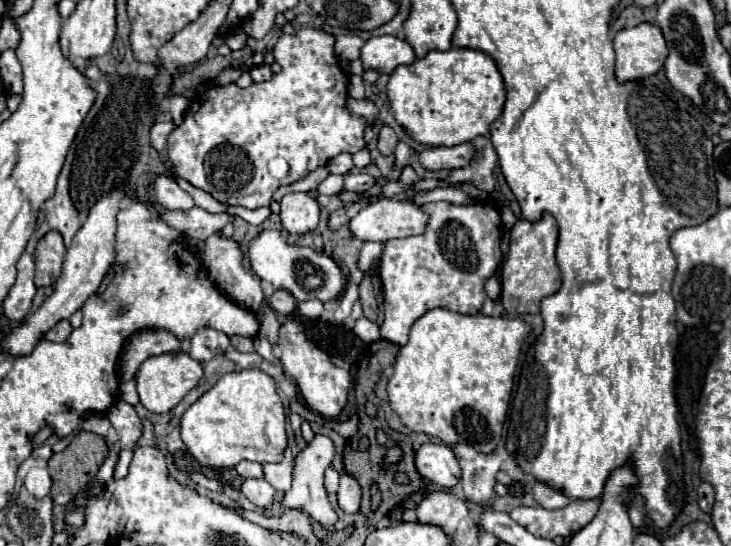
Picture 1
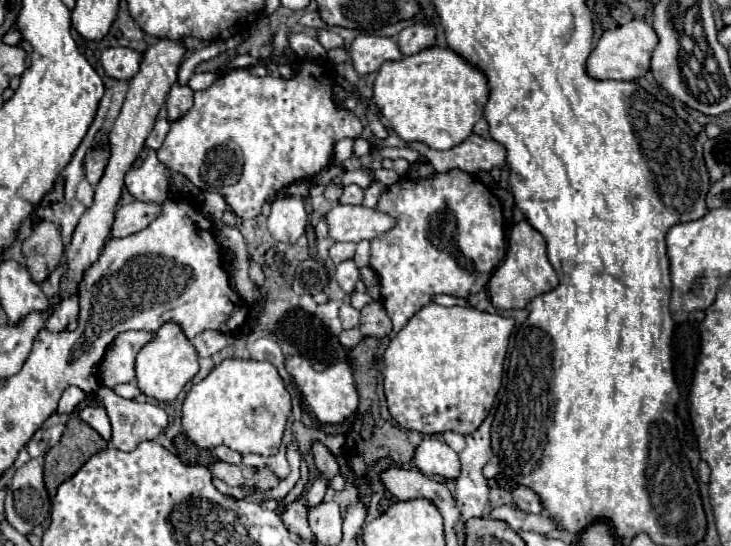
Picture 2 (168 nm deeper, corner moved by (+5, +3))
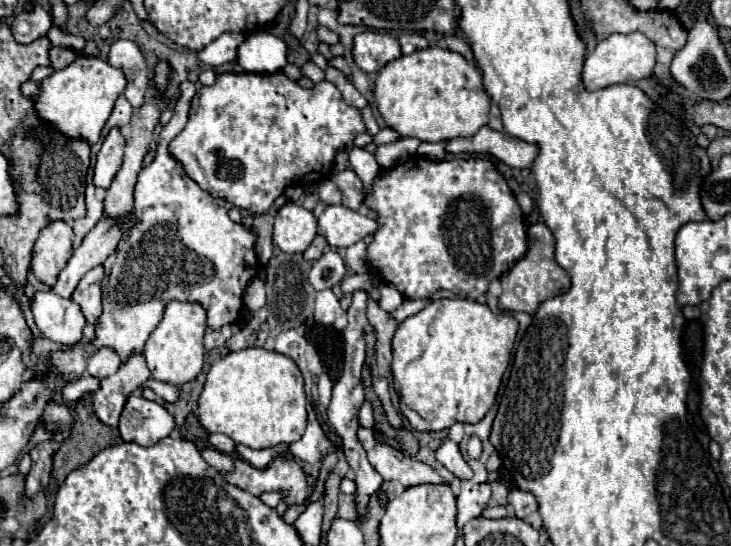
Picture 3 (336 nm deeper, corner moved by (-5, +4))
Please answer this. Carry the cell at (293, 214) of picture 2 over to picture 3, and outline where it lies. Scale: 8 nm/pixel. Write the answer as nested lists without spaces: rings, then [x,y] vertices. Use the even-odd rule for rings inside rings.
[[[285,203],[273,223],[273,243],[283,253],[303,253],[317,235],[317,219],[299,203]]]

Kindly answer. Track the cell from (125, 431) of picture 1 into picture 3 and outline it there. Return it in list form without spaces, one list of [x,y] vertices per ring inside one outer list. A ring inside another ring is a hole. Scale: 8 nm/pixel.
[[[131,395],[119,419],[119,431],[123,441],[133,441],[143,447],[155,445],[159,439],[173,431],[173,417],[165,407],[155,401],[147,401],[139,395]]]

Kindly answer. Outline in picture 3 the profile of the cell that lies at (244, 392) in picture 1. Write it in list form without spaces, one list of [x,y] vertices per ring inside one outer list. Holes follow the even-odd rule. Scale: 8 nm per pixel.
[[[247,347],[227,353],[209,373],[199,397],[199,421],[209,433],[229,435],[235,443],[265,449],[297,441],[307,425],[307,399],[297,363],[277,351]]]

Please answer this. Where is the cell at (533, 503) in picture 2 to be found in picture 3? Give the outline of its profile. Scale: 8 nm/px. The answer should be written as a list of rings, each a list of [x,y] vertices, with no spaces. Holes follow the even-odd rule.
[[[513,489],[507,499],[509,499],[509,505],[513,507],[513,511],[515,511],[515,515],[517,515],[519,519],[525,519],[527,515],[531,515],[531,513],[537,511],[537,501],[535,501],[535,497],[533,497],[531,493],[527,493],[527,491]]]

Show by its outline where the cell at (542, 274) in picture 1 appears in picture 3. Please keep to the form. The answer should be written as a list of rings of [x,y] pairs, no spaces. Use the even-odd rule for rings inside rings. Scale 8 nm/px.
[[[535,223],[529,227],[527,237],[531,237],[527,255],[523,259],[519,259],[509,273],[505,273],[501,277],[503,293],[499,297],[499,307],[505,311],[525,311],[525,313],[533,315],[545,299],[565,293],[569,289],[571,281],[569,281],[569,275],[565,273],[565,269],[555,263],[555,257],[553,257],[555,239],[553,239],[553,233],[549,231],[549,227],[545,223]]]

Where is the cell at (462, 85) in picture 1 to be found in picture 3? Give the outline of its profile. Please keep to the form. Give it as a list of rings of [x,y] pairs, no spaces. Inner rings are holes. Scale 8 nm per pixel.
[[[427,47],[411,55],[401,55],[399,59],[387,63],[375,79],[375,101],[383,121],[397,131],[401,137],[417,137],[421,141],[443,141],[455,137],[469,137],[479,127],[489,121],[491,97],[483,87],[483,77],[479,69],[469,63],[463,55],[441,47]]]

